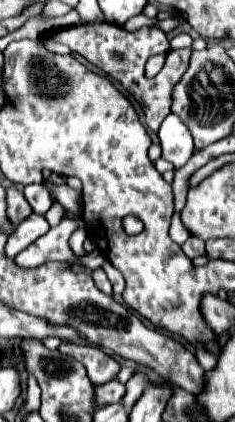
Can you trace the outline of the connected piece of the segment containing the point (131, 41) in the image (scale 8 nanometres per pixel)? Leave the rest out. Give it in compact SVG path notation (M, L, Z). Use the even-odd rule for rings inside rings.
M102 22L102 24L80 24L80 26L58 30L52 34L52 38L58 43L70 46L72 52L84 56L90 64L102 68L108 76L118 80L142 104L146 114L146 124L150 126L150 130L158 132L162 120L170 114L172 88L176 86L176 82L180 82L182 74L188 70L190 54L168 56L170 62L166 62L166 66L154 78L148 78L144 74L144 64L152 56L152 40L148 38L154 38L156 32L158 32L158 26L152 26L152 24L142 26L136 32L128 32L122 26Z

